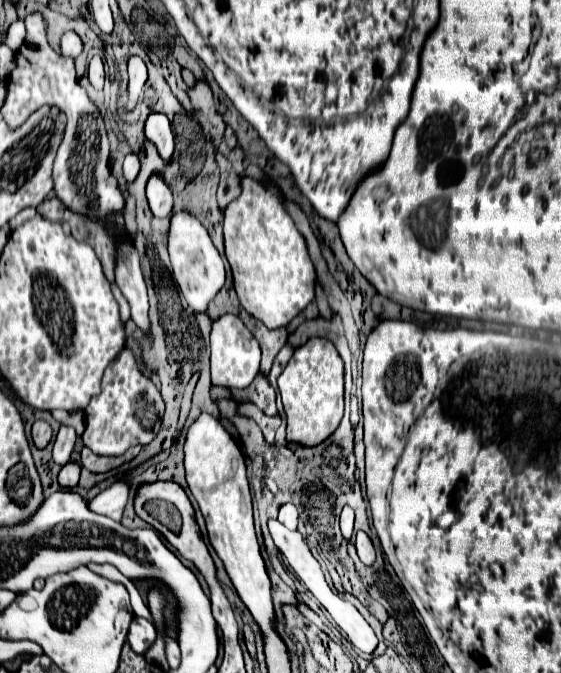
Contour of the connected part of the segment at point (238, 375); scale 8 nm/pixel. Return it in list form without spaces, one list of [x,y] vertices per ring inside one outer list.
[[[224,315],[214,321],[210,333],[210,347],[212,347],[212,357],[210,357],[212,385],[228,389],[246,389],[252,383],[252,379],[258,375],[260,345],[236,315]]]

